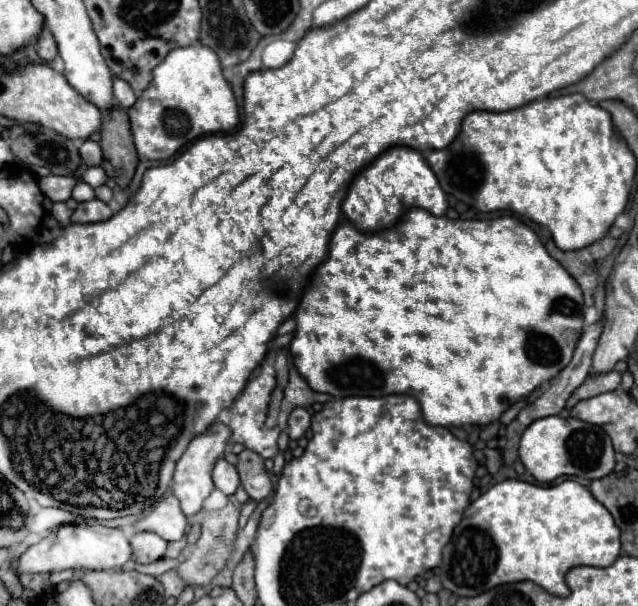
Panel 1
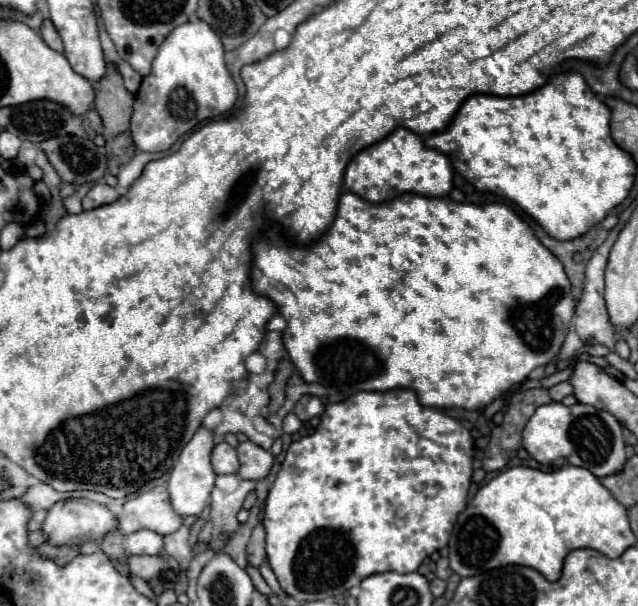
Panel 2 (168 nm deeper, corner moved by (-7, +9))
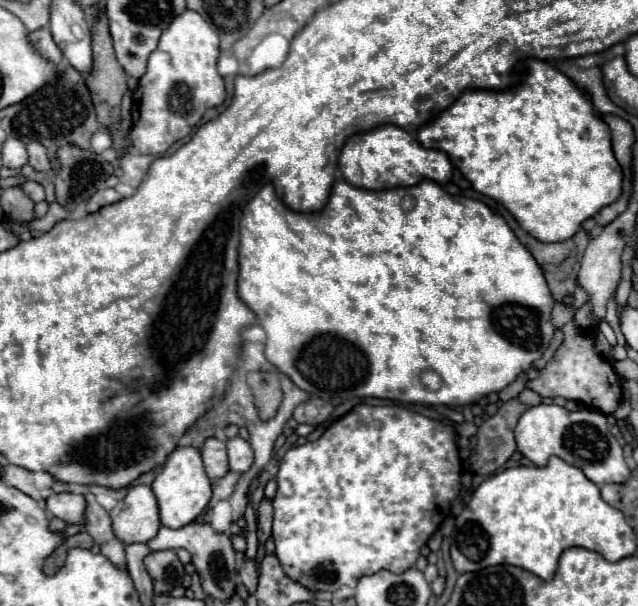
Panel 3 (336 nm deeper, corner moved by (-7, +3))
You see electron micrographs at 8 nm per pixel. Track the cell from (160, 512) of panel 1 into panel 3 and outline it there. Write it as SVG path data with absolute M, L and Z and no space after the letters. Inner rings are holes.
M132 486L124 500L110 512L114 534L124 542L150 542L158 530L162 528L160 522L160 508L158 500L150 486Z

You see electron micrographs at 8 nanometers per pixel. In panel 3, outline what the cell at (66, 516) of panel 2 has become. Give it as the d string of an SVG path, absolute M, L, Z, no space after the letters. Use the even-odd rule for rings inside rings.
M54 494L46 500L46 510L66 524L86 524L86 498L82 494Z

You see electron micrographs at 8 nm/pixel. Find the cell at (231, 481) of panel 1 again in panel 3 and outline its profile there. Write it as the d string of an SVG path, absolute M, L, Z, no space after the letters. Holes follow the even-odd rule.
M208 438L204 442L204 446L200 448L202 452L202 460L204 460L204 468L206 474L210 478L222 478L230 472L230 464L228 464L228 454L226 454L226 444L220 442L218 438Z

